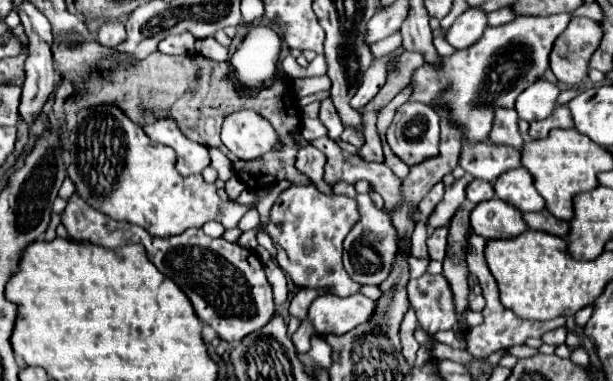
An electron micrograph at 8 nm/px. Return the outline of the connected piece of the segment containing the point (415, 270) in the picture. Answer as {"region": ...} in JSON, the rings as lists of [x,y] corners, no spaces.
{"region":[[[410,256],[408,262],[410,262],[410,278],[418,278],[420,274],[426,272],[430,258],[416,258],[416,256]]]}

